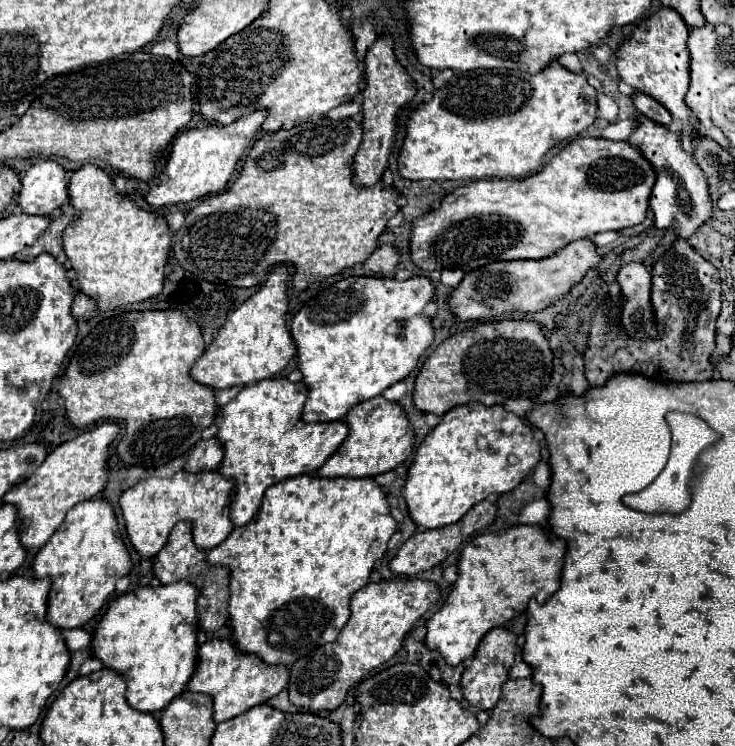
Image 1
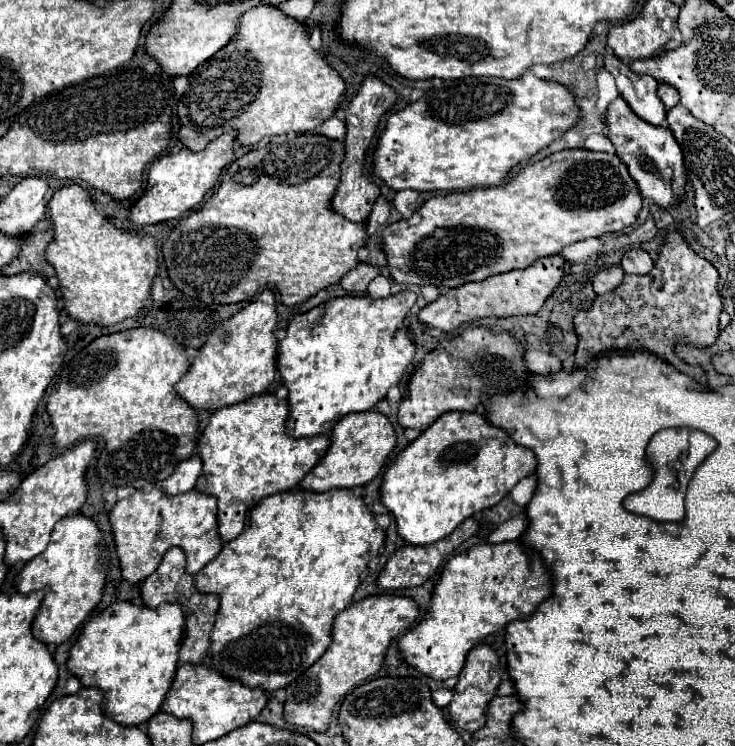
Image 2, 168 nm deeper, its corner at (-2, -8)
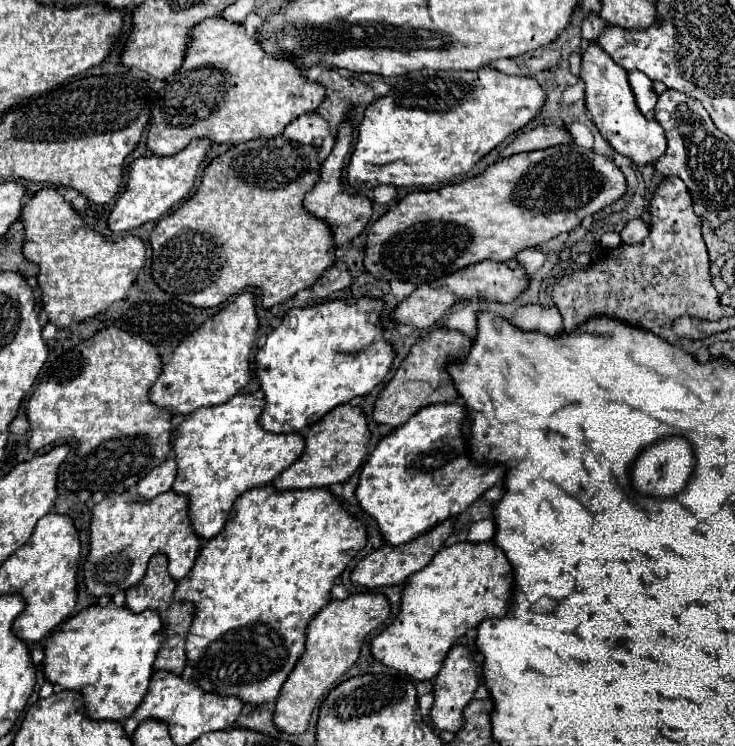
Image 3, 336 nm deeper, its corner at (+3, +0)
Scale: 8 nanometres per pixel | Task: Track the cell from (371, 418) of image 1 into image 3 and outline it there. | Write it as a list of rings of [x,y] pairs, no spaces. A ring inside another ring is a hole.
[[[342,404],[310,426],[310,430],[304,436],[306,446],[302,456],[278,478],[274,478],[272,486],[276,486],[278,490],[302,490],[302,488],[326,488],[330,484],[344,482],[360,468],[368,452],[368,440],[370,430],[364,412],[356,406]]]

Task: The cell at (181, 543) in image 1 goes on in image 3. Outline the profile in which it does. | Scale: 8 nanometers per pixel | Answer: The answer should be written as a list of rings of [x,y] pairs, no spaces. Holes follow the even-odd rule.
[[[164,554],[154,556],[148,562],[148,572],[134,588],[126,592],[126,608],[132,612],[144,612],[144,610],[156,610],[162,620],[162,646],[154,660],[154,670],[168,670],[172,674],[180,674],[186,666],[186,654],[184,654],[184,642],[186,632],[194,618],[194,604],[192,602],[178,602],[174,600],[174,588],[176,580],[168,574],[168,558]]]

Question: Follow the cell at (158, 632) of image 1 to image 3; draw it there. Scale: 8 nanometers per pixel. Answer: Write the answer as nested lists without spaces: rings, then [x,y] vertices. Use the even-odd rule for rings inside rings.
[[[112,602],[106,606],[90,606],[86,610],[80,610],[76,616],[62,622],[46,640],[44,646],[44,676],[50,684],[58,684],[64,690],[76,690],[84,696],[86,714],[92,716],[92,720],[112,720],[112,722],[124,722],[142,702],[150,676],[152,676],[152,664],[154,656],[162,642],[162,622],[158,612],[146,610],[140,614],[134,614],[126,610],[126,606],[118,608]]]

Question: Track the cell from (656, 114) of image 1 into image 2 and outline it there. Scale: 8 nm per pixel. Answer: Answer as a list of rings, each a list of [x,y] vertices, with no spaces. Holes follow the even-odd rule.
[[[603,54],[605,56],[605,68],[613,74],[617,82],[619,96],[631,106],[631,110],[643,118],[649,124],[661,126],[665,122],[665,106],[657,96],[657,80],[647,74],[637,74],[631,72],[631,68],[615,58],[613,54]]]

